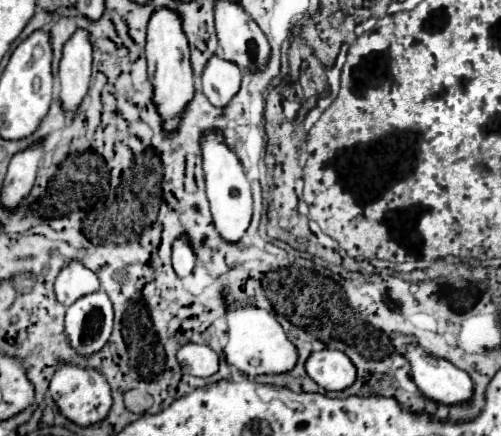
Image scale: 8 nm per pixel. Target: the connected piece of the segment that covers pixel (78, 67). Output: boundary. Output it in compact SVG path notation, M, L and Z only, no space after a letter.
M78 28L64 44L60 60L60 98L64 108L76 110L88 92L92 68L92 44L88 30Z

